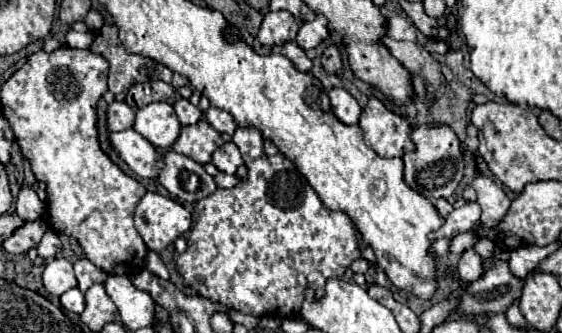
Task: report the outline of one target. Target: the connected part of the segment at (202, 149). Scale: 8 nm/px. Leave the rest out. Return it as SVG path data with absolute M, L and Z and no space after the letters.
M201 119L195 125L183 127L179 133L179 139L173 143L171 149L205 165L211 161L213 151L219 149L223 143L225 143L223 135L219 131L215 131L205 119Z

